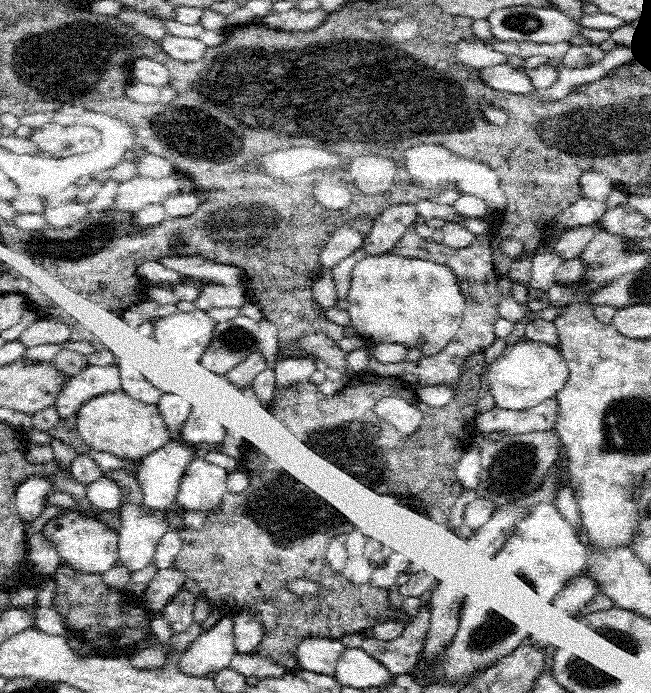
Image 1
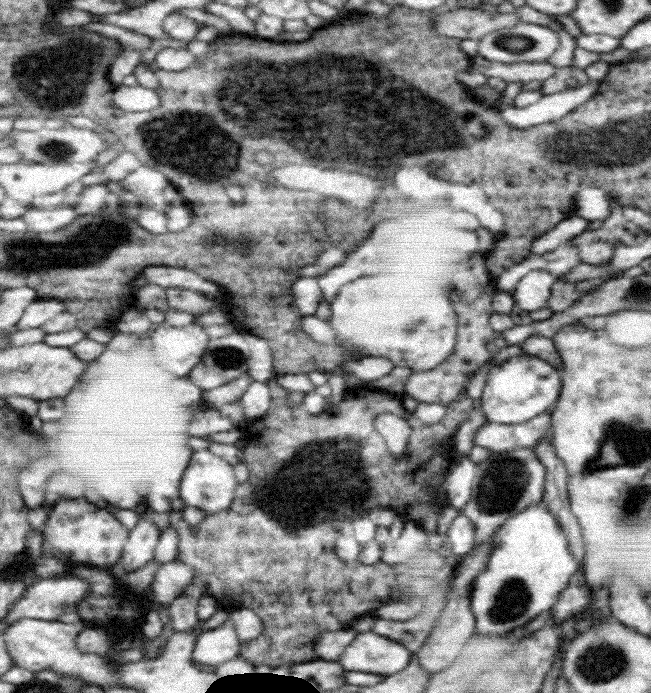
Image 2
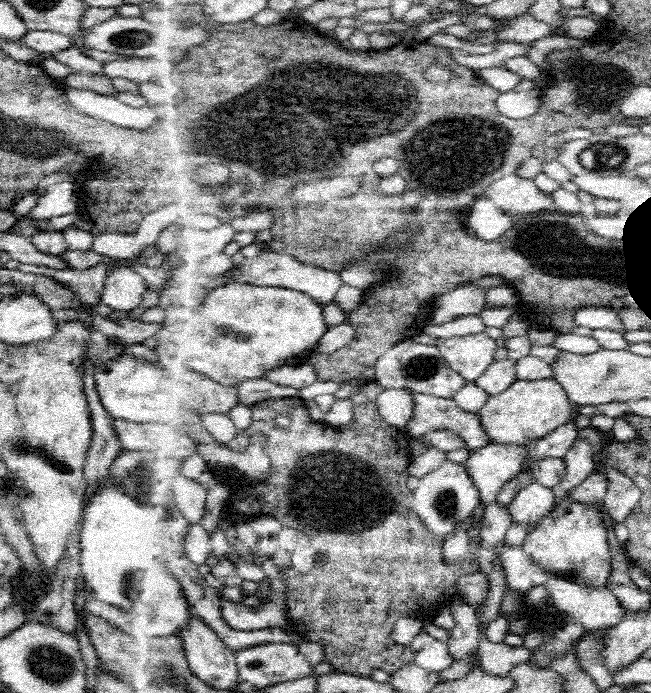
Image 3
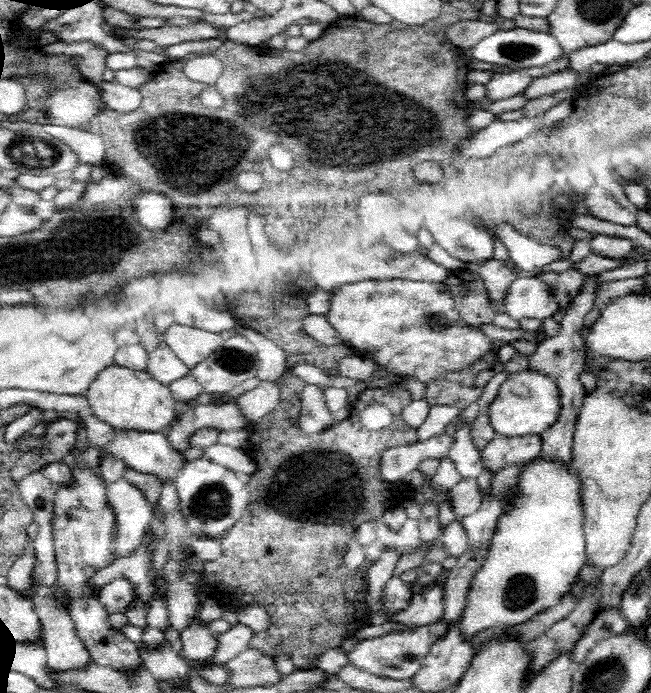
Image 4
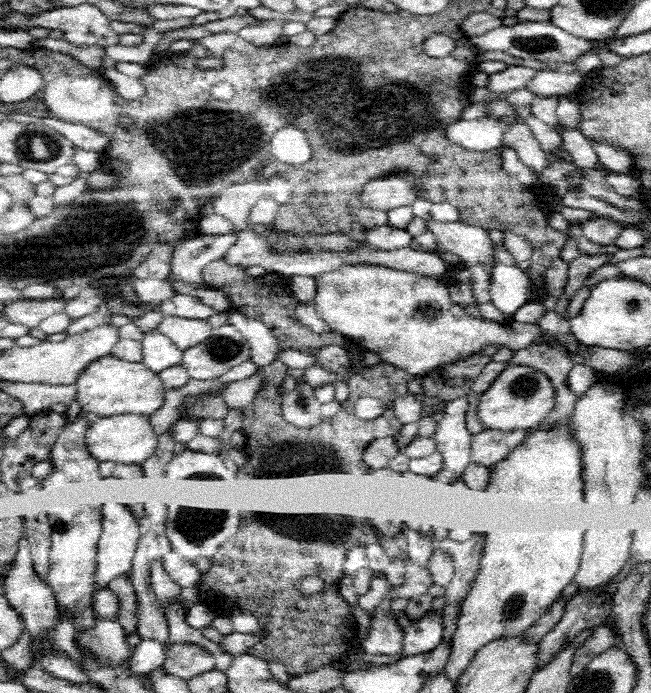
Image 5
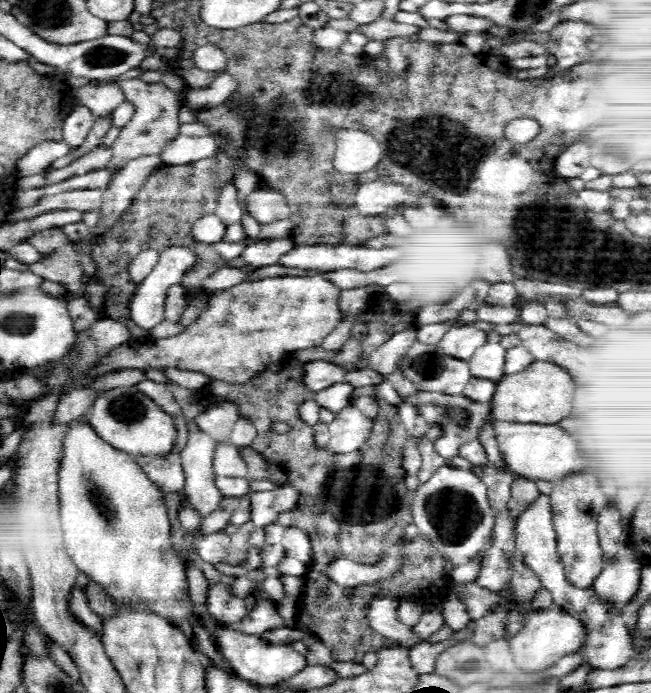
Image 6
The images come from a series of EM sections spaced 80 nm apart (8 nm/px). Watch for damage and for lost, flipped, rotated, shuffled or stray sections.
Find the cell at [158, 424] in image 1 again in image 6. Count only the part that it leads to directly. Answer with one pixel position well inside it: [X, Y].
[543, 395]

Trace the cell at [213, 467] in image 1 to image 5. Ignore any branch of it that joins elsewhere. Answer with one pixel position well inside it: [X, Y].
[201, 517]

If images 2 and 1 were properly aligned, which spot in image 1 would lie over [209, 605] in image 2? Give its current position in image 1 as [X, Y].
[204, 613]

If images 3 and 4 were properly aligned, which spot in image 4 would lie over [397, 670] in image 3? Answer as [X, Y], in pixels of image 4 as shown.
[262, 661]

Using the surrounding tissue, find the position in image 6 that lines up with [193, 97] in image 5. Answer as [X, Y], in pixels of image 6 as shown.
[457, 102]

